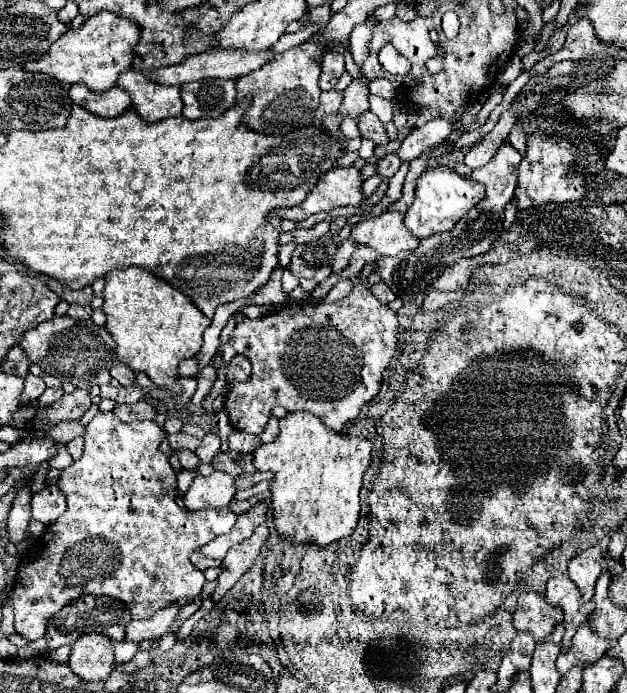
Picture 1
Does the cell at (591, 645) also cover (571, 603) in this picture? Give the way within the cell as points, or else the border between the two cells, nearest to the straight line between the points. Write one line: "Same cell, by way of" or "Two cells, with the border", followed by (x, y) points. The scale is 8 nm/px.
Two cells, with the border (562, 652), (569, 652), (569, 649), (572, 645), (573, 637), (575, 636), (577, 629), (580, 628), (582, 624), (588, 622)

